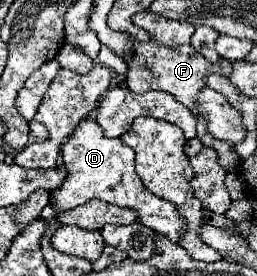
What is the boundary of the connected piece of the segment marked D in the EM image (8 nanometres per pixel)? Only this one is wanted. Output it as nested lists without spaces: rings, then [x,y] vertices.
[[[88,119],[80,121],[80,125],[74,129],[74,133],[68,137],[68,141],[62,147],[62,159],[64,159],[64,167],[68,169],[68,177],[50,197],[50,203],[56,207],[56,211],[74,209],[90,199],[100,199],[110,205],[128,207],[136,211],[138,221],[142,225],[168,237],[170,241],[180,243],[182,233],[186,229],[186,221],[176,209],[176,205],[156,197],[154,193],[144,189],[144,185],[140,185],[140,177],[136,177],[134,171],[132,149],[124,145],[120,139],[104,137],[96,121],[88,121]]]

